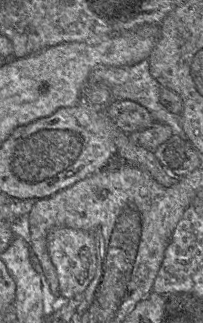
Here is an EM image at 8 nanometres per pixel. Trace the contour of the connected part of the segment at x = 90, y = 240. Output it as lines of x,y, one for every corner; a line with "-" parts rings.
61,227
47,236
47,249
59,281
59,296
71,299
83,293
96,274
97,251
93,235
84,230

